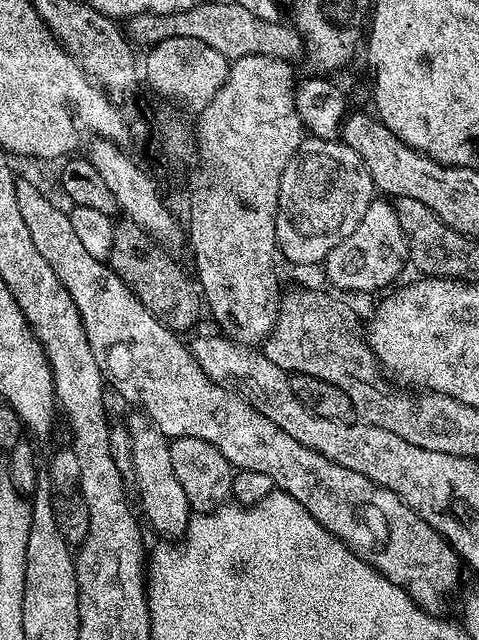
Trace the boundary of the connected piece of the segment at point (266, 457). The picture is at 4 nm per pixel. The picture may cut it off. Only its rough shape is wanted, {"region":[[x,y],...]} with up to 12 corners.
{"region":[[65,208],[18,213],[94,357],[169,440],[266,473],[429,613],[460,554],[390,489],[302,445],[192,348]]}

